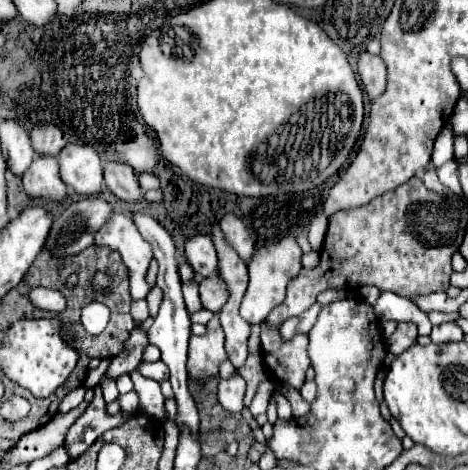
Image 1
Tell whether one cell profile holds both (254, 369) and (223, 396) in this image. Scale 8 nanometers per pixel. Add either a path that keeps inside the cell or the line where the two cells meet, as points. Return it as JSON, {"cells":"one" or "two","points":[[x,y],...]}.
{"cells":"two","points":[[237,372],[246,380],[247,383],[247,389],[243,400],[245,408]]}

